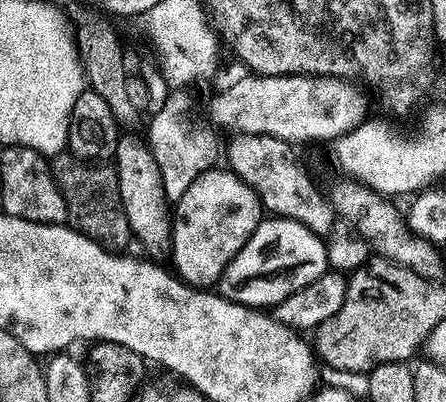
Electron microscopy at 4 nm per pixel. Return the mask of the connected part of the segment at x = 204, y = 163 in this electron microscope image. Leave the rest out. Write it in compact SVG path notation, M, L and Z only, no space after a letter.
M174 91L171 92L170 98L149 118L150 121L150 138L148 144L152 155L156 161L156 167L160 171L160 179L164 183L167 202L177 203L180 195L188 191L188 187L204 171L215 168L219 164L220 145L214 138L211 128L193 129L192 126L186 125L186 116L190 113L189 92Z

